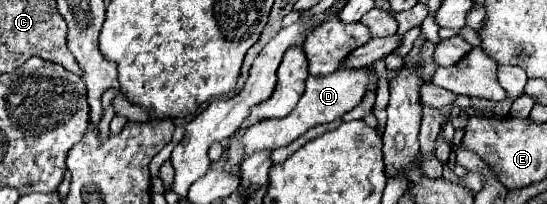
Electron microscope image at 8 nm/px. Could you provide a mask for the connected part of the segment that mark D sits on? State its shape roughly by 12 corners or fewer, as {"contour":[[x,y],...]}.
{"contour":[[370,68],[308,76],[298,106],[242,136],[246,156],[288,146],[378,88]]}

